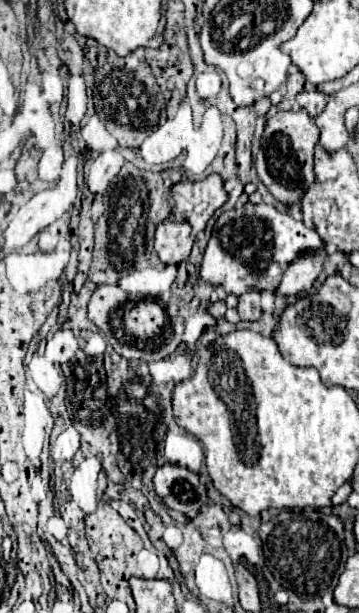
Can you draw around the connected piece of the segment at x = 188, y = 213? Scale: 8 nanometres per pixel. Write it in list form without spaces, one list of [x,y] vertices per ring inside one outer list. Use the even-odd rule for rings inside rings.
[[[208,175],[202,181],[180,181],[172,187],[172,197],[174,197],[174,219],[176,221],[188,221],[192,225],[192,235],[198,235],[200,231],[206,229],[210,217],[214,215],[216,209],[220,209],[228,201],[228,193],[224,191],[224,183],[220,175]]]

